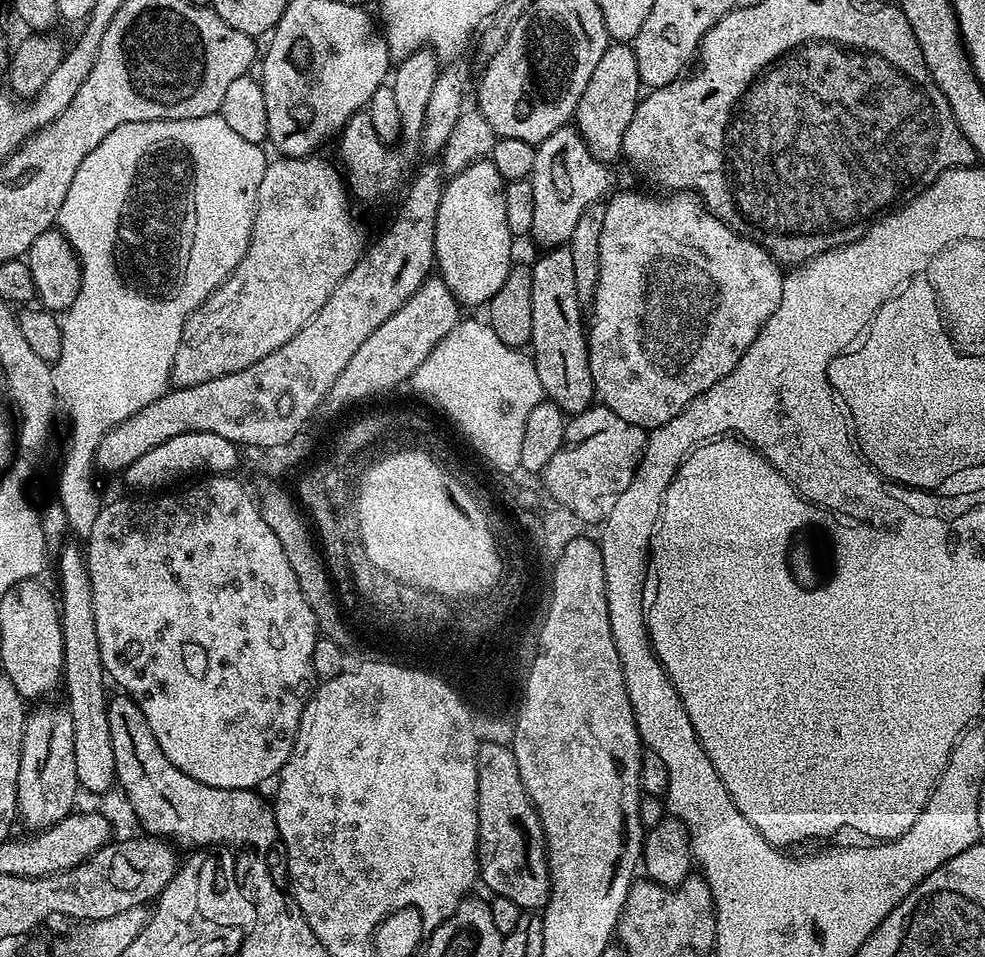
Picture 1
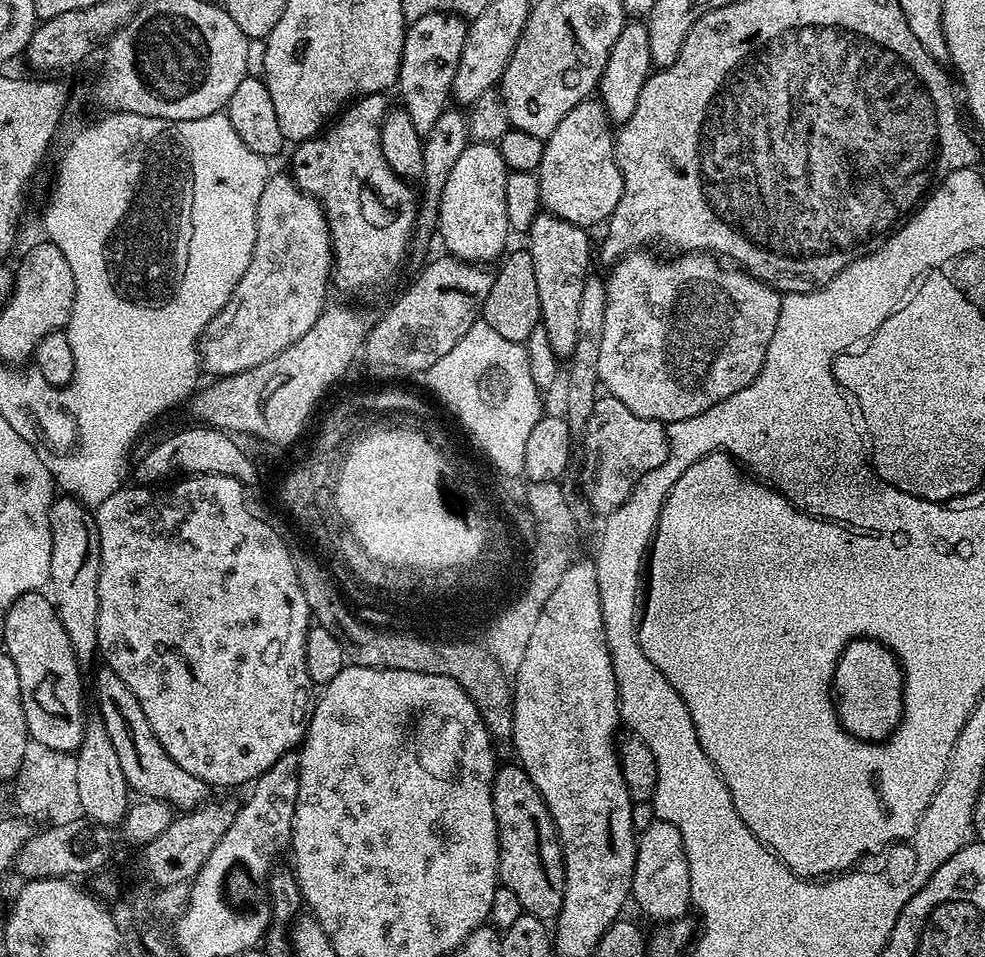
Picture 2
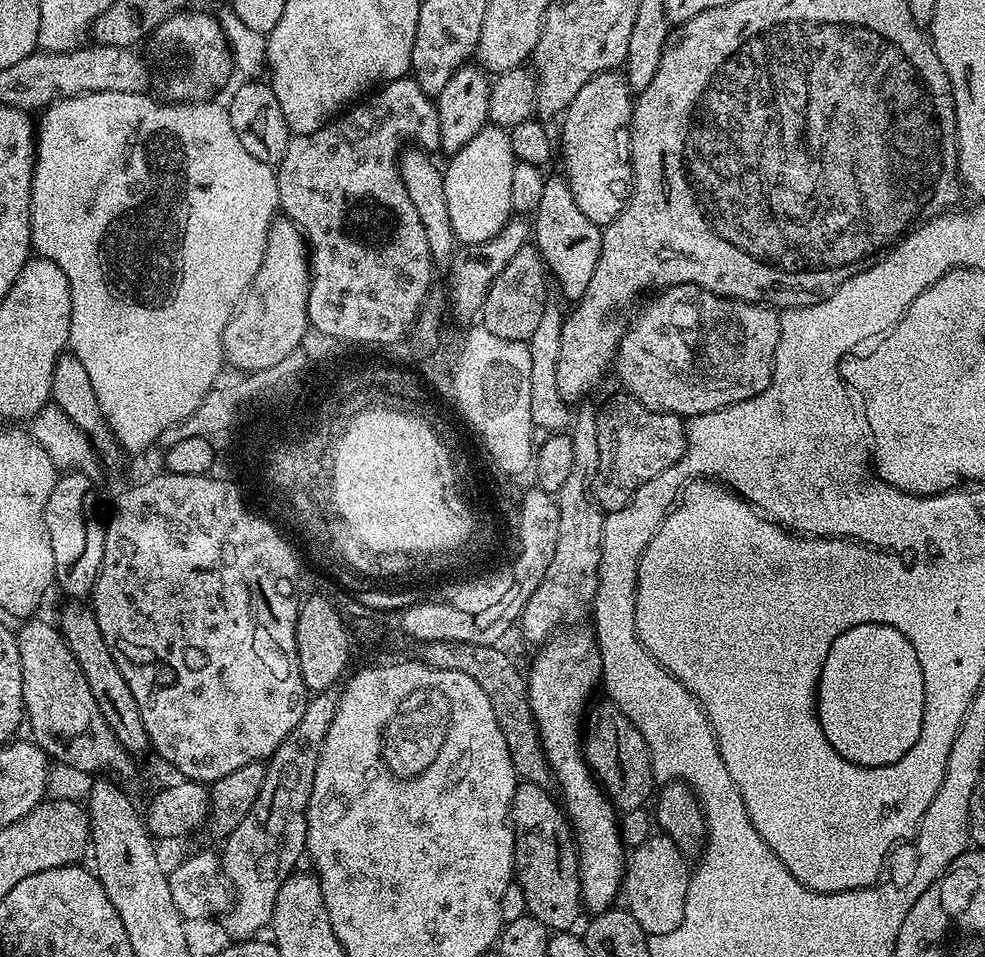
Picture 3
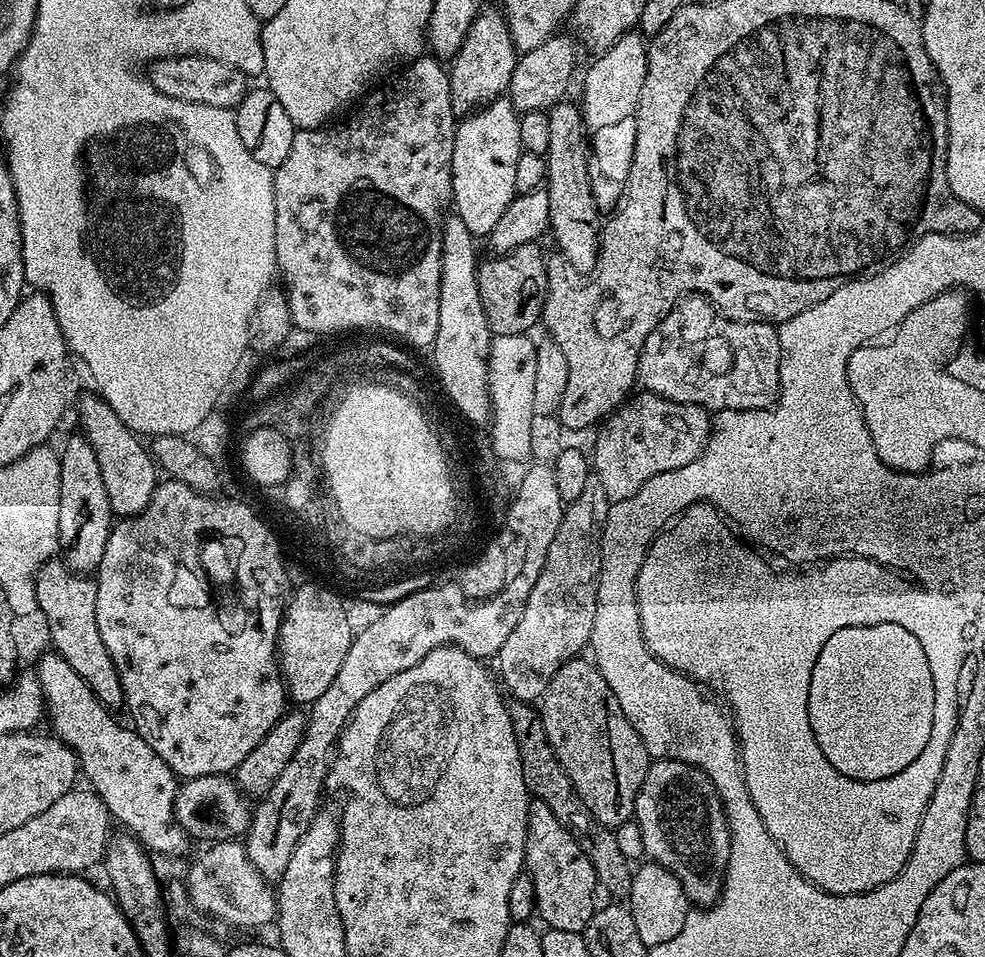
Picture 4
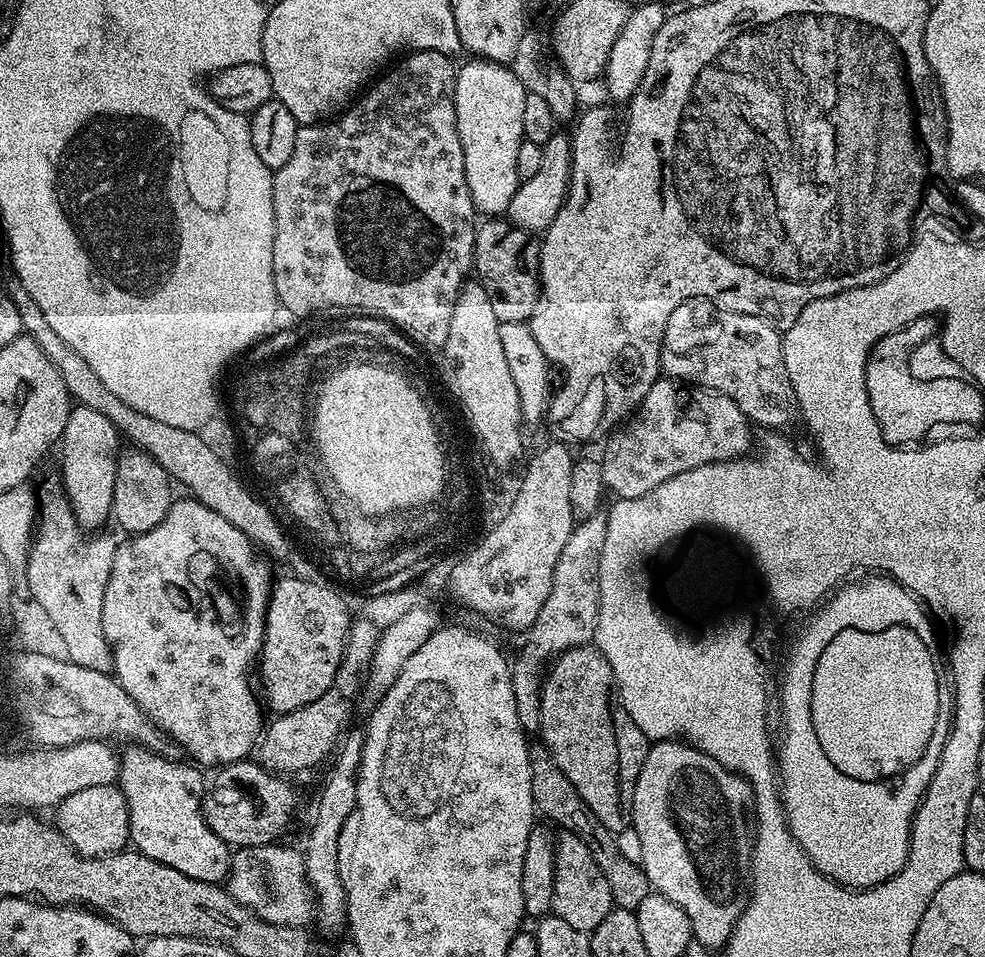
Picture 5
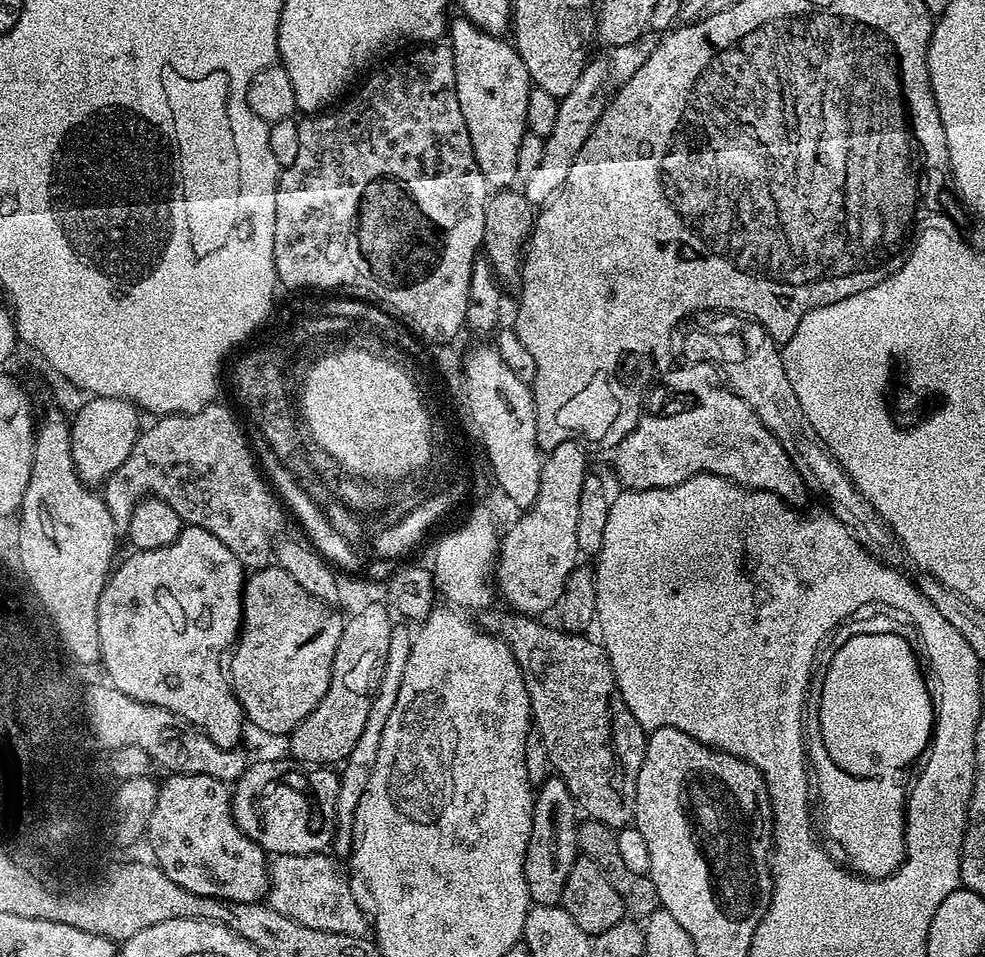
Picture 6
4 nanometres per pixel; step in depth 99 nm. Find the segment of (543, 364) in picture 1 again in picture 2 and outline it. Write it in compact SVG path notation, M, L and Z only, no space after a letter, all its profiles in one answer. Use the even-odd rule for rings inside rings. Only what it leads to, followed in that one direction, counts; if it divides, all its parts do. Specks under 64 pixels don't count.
M546 211L534 218L526 233L526 251L534 258L534 278L538 282L542 336L544 332L553 354L563 358L571 357L578 342L578 305L582 286L590 275L588 263L594 260L594 244L588 241L588 235L585 229Z

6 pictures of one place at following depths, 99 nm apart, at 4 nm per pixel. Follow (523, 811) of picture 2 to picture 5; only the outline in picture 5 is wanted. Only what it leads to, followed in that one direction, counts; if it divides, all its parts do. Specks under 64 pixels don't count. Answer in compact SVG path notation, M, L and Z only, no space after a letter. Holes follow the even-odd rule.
M560 830L555 833L554 845L551 915L562 918L562 922L574 926L574 930L591 934L598 922L613 910L610 886L602 870L598 870L598 862L594 862L590 850L586 850L586 842L582 842L582 838Z

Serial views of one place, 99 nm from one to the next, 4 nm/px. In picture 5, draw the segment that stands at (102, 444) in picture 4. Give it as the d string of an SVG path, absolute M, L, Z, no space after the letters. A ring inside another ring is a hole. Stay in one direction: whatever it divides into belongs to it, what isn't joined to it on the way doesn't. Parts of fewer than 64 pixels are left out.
M124 450L120 453L119 460L116 461L116 473L114 474L114 502L112 503L111 519L116 520L118 527L124 534L135 534L154 530L162 518L166 518L166 510L170 510L174 499L173 481L158 466L150 454L139 450Z

